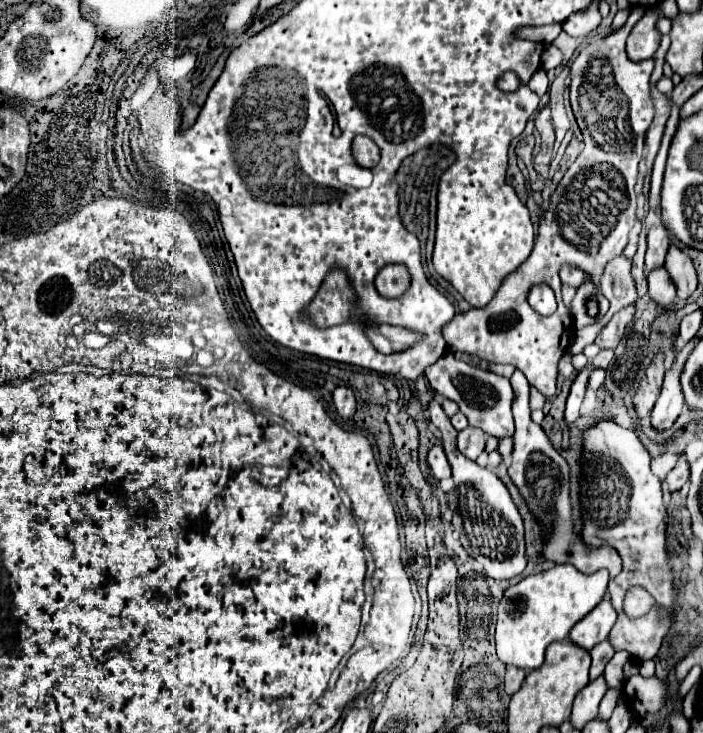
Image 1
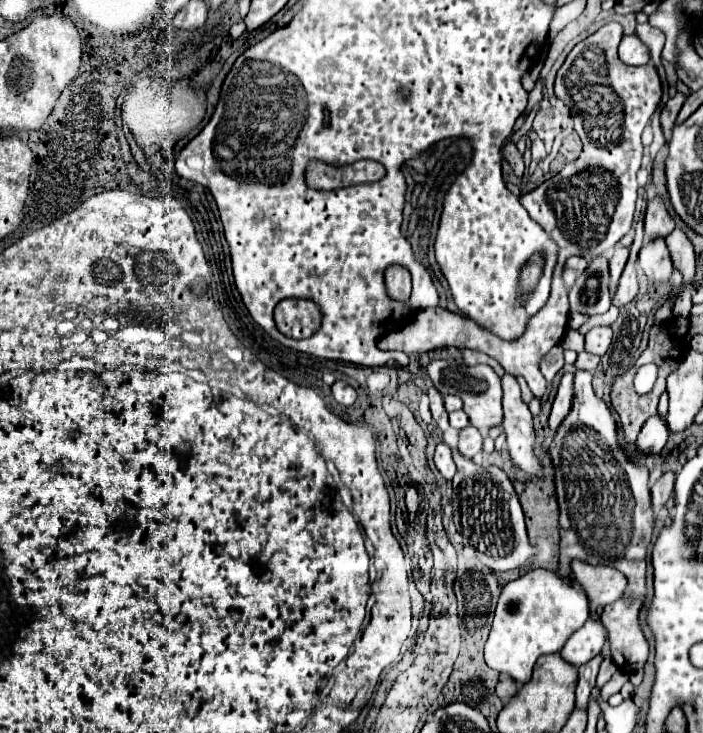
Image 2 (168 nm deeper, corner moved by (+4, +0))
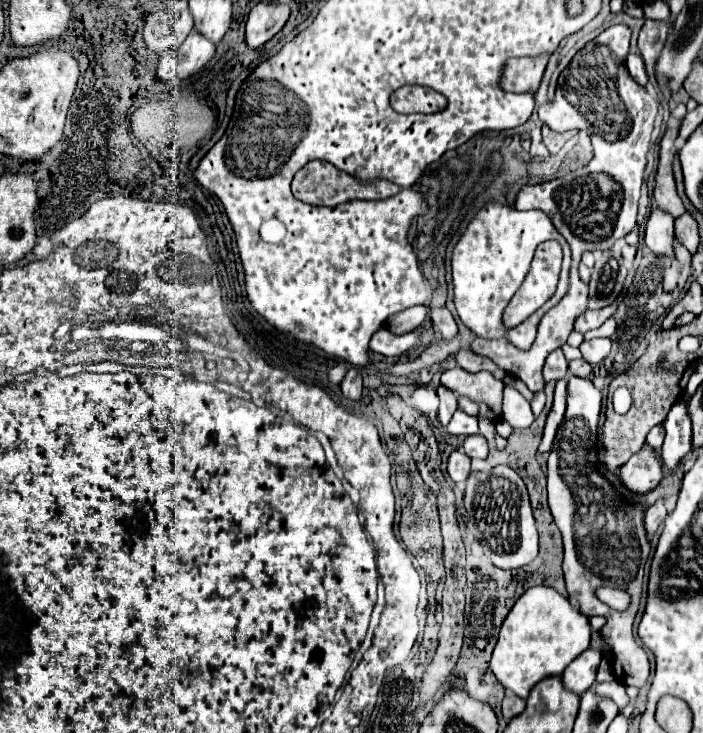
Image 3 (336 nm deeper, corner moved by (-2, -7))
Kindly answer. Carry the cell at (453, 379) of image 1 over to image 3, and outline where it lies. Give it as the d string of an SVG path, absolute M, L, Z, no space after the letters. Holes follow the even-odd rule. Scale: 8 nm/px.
M463 368L445 370L441 374L441 384L479 404L477 418L487 418L491 422L501 418L501 400L503 400L503 382L497 380L491 372L471 374Z

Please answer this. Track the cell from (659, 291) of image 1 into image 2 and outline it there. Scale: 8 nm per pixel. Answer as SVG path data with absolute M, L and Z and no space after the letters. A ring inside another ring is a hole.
M655 237L653 241L647 241L639 251L639 265L641 271L649 279L669 279L673 265L669 257L669 249L665 245L663 237Z

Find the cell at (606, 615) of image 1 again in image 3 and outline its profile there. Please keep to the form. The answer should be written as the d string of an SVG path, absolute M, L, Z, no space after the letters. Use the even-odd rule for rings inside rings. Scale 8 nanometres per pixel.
M587 648L583 654L579 654L561 674L565 688L583 694L595 682L599 662L601 662L601 650L597 648Z

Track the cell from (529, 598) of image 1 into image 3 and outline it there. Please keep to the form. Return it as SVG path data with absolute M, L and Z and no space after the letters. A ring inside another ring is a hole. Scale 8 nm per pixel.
M533 586L523 592L507 614L491 658L491 670L497 680L513 690L519 698L527 698L531 688L553 674L561 674L583 650L589 648L591 626L571 602L551 586Z

